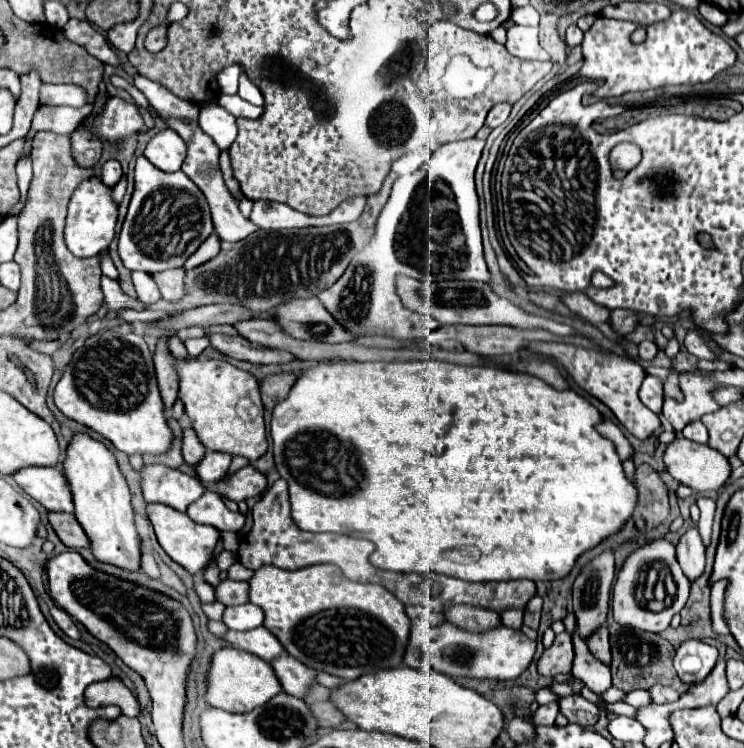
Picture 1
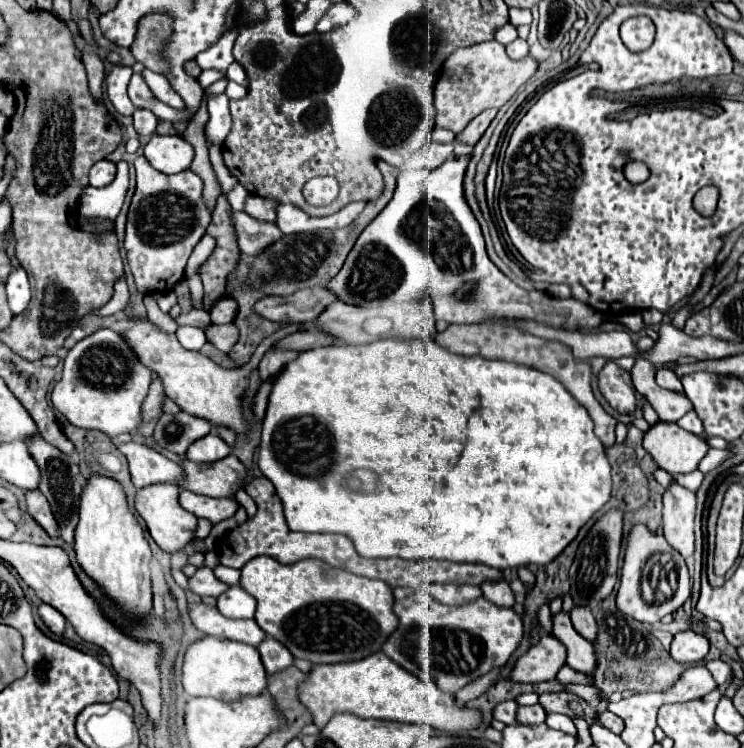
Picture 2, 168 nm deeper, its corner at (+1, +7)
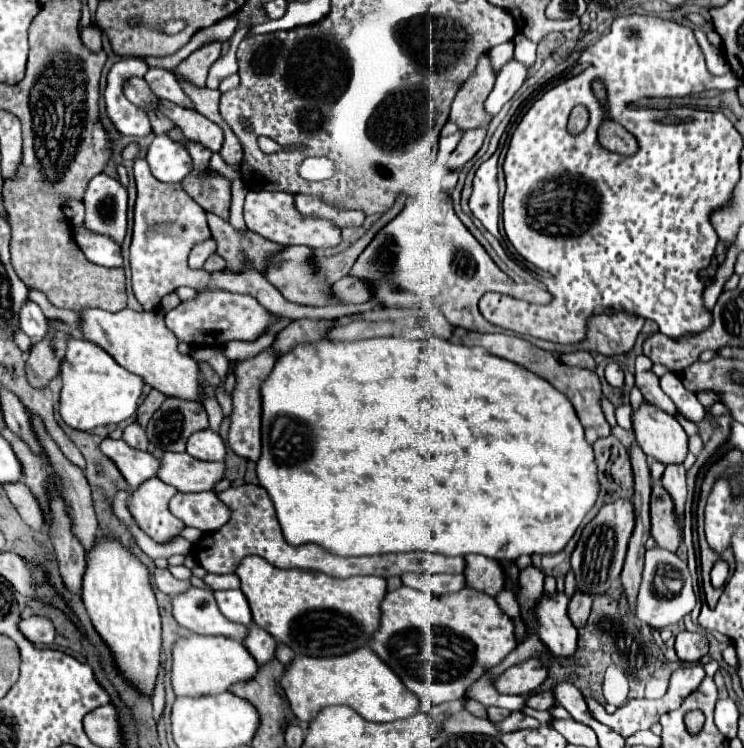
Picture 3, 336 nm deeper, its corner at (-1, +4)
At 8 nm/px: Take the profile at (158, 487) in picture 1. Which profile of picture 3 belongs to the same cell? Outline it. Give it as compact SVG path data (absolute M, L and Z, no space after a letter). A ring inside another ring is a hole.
M104 438L104 440L100 442L100 452L116 464L116 468L120 470L120 474L124 476L124 480L128 482L128 486L130 486L132 490L134 490L140 482L146 482L148 478L156 476L158 458L154 458L154 456L148 454L148 452L130 448L124 440Z

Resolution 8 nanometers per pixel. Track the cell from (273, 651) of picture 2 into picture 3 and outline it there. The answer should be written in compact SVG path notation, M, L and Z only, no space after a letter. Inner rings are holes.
M250 624L248 626L248 634L244 638L244 646L246 650L252 654L252 658L258 664L266 664L274 658L274 650L276 650L276 640L266 634L266 630L262 630L258 624Z

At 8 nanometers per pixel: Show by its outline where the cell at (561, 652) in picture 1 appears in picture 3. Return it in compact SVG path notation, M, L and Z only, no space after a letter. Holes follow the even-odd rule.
M530 658L520 664L514 664L512 668L504 670L500 676L496 676L494 688L500 694L526 696L532 690L536 690L544 680L546 680L546 670L542 668L542 664L538 660Z

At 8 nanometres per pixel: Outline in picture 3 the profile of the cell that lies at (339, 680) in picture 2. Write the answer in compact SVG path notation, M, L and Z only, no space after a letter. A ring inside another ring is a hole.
M358 648L352 654L334 658L310 658L296 654L286 666L286 674L282 674L282 688L294 716L306 722L332 704L346 704L370 722L394 722L420 712L418 698L406 690L402 680L370 648Z

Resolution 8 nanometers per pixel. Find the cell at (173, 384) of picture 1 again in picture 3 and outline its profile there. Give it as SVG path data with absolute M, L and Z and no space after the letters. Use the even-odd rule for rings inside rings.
M132 422L132 424L128 424L128 426L124 428L122 440L124 440L128 446L136 448L136 450L146 450L146 446L148 446L146 430L144 430L142 426L138 426L136 422Z

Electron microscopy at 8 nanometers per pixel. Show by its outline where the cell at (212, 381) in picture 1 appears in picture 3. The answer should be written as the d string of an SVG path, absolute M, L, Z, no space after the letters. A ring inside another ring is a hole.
M100 308L80 310L82 338L94 342L106 350L122 368L140 376L144 384L156 388L166 396L176 396L184 400L200 400L200 370L198 362L190 356L178 352L176 336L164 324L164 312L136 312L124 308L120 312L106 312Z

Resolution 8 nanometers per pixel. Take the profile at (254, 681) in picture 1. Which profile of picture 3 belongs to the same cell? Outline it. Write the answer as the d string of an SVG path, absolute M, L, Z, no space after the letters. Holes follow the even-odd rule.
M190 634L180 638L172 646L172 688L176 696L212 696L226 692L228 686L236 682L246 682L254 678L258 664L238 640L226 636L198 636Z

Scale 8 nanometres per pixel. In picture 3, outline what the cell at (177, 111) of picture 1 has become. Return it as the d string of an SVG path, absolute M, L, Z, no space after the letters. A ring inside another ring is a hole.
M162 100L158 104L158 110L164 116L168 116L184 132L184 136L188 140L202 144L210 152L220 152L222 142L224 142L224 132L220 130L220 126L216 126L214 122L210 122L202 114L192 112L192 110L184 110L184 108L168 102L168 100Z

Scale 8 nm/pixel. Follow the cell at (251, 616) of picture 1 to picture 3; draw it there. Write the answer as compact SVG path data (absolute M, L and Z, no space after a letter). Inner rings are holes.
M220 590L220 592L214 592L214 596L218 602L218 608L228 620L244 624L244 626L252 622L248 600L244 598L242 590Z

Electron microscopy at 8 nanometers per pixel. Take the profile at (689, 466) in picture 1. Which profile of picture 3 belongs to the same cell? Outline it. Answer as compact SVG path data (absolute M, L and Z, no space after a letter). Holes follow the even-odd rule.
M642 402L632 410L632 428L638 446L646 456L662 464L684 462L688 452L688 436L674 416L658 410L650 402Z

